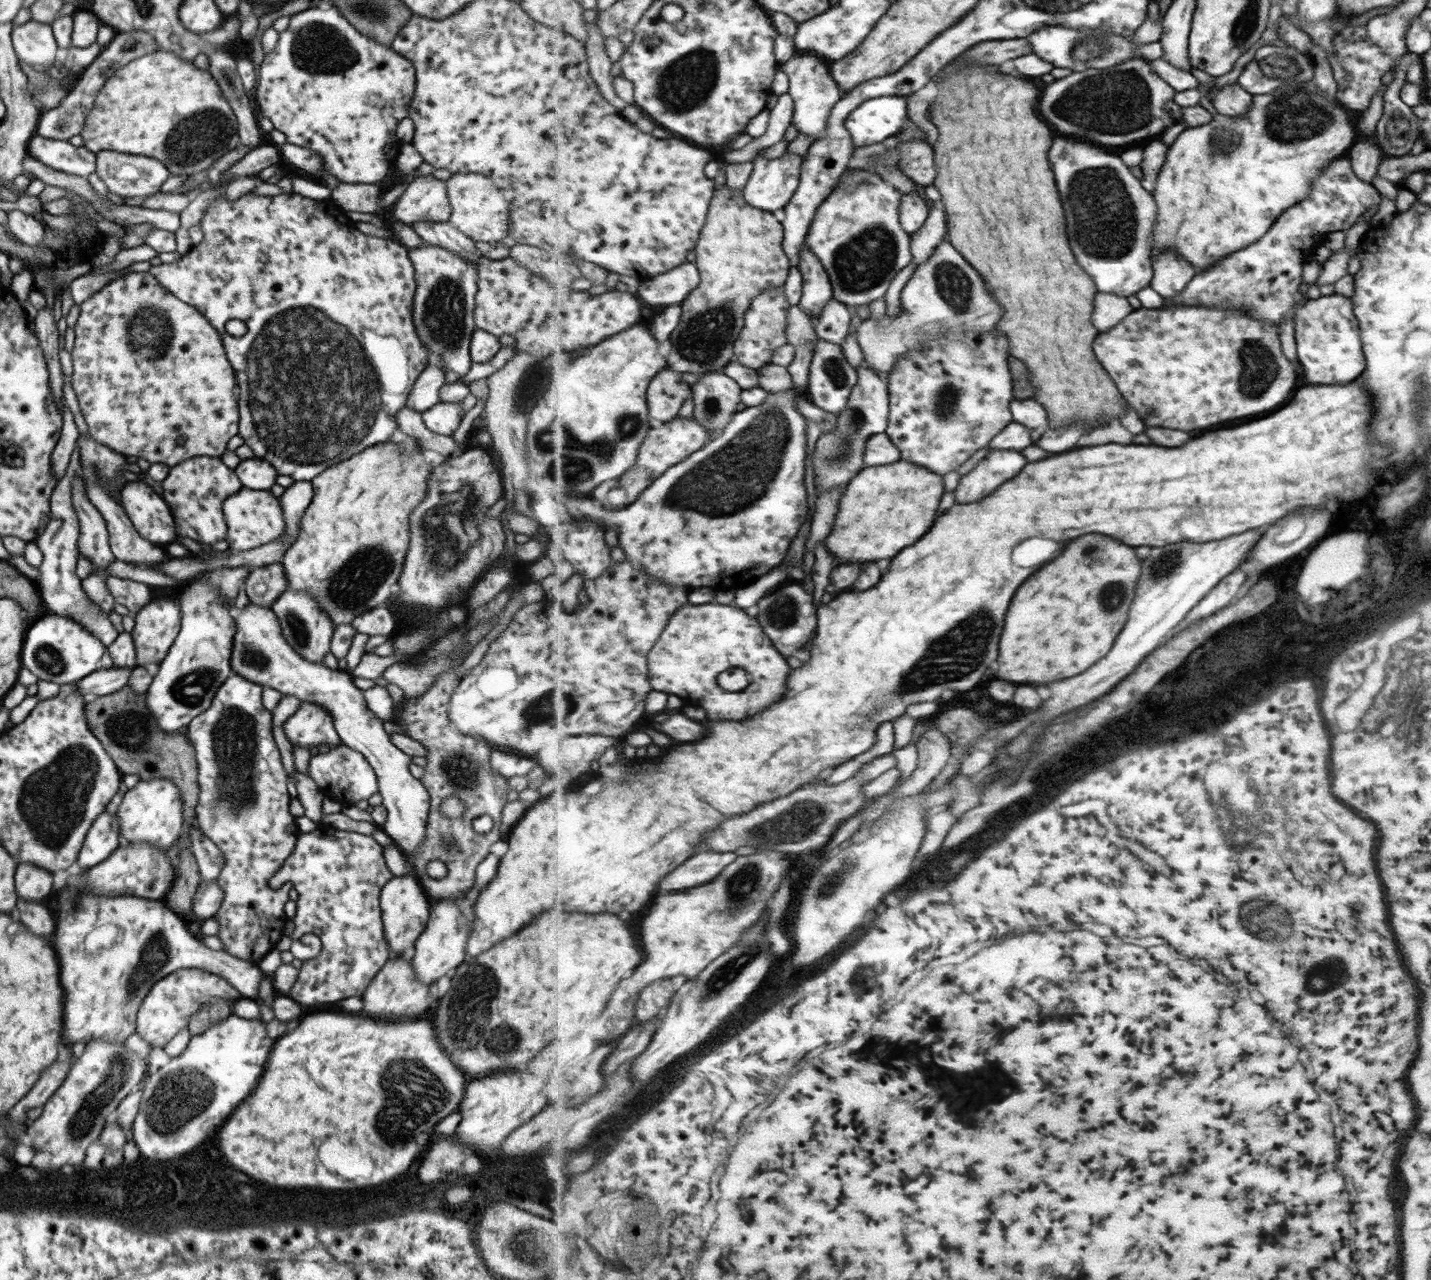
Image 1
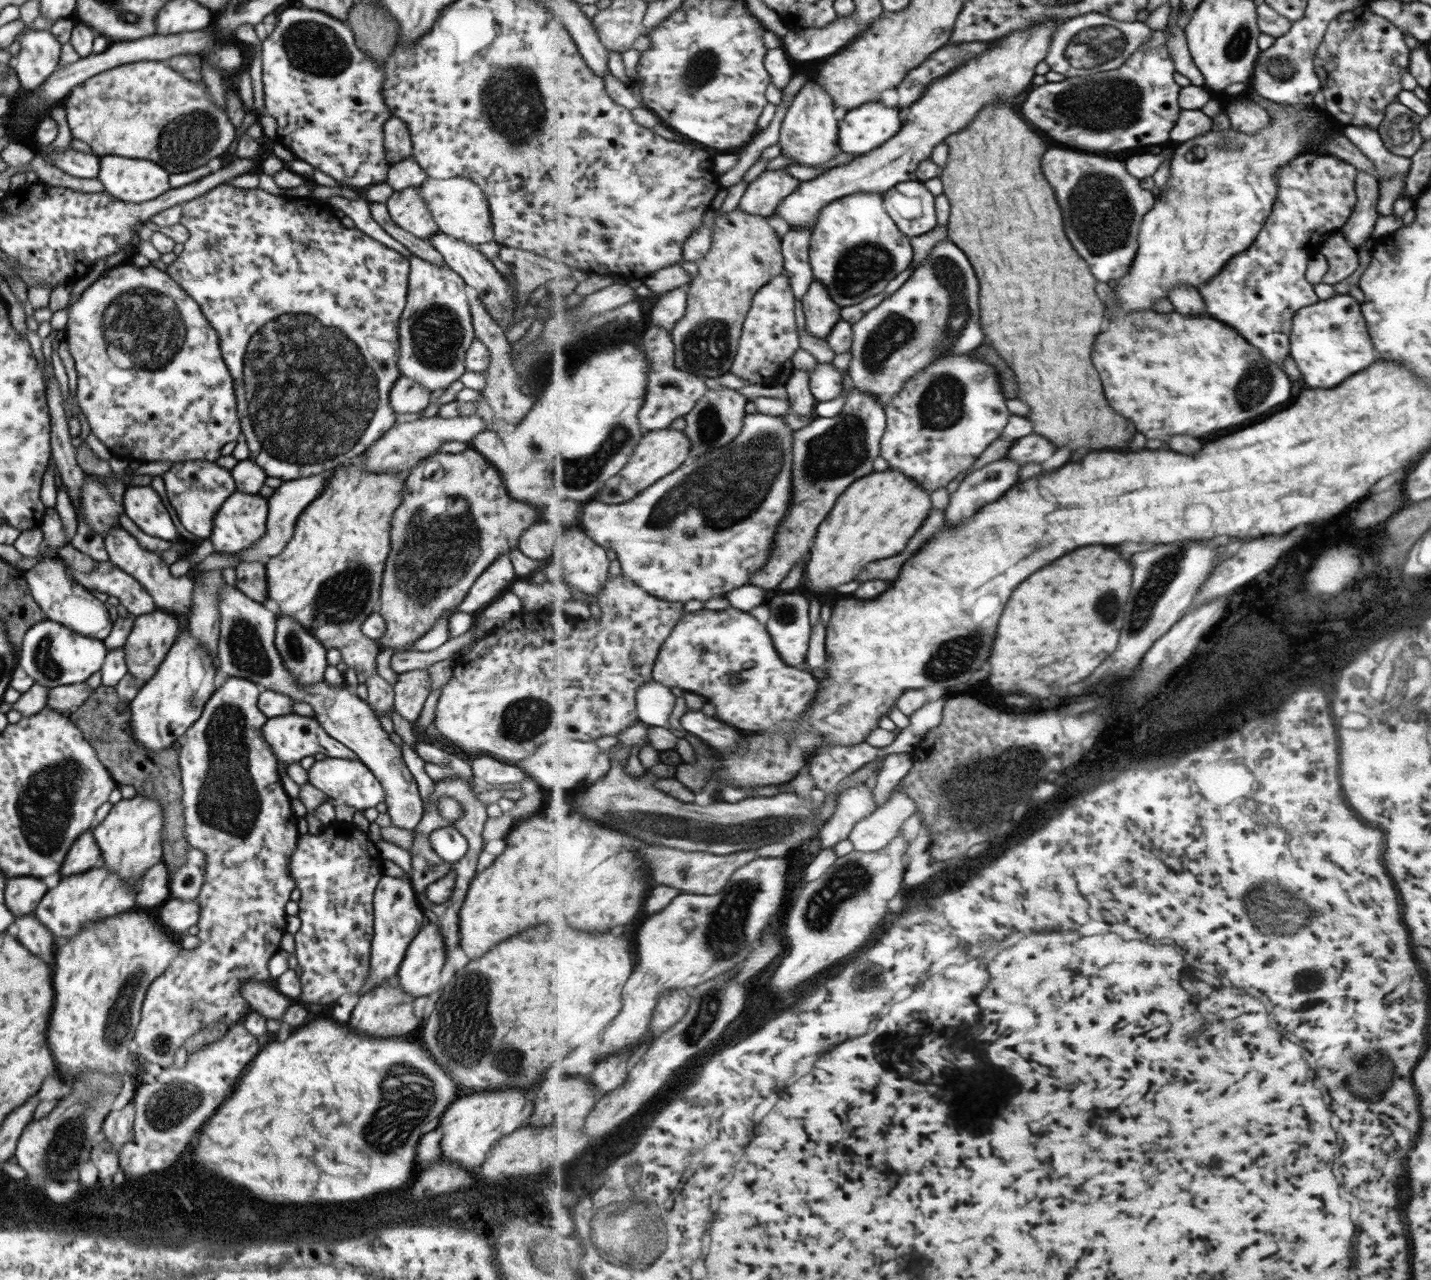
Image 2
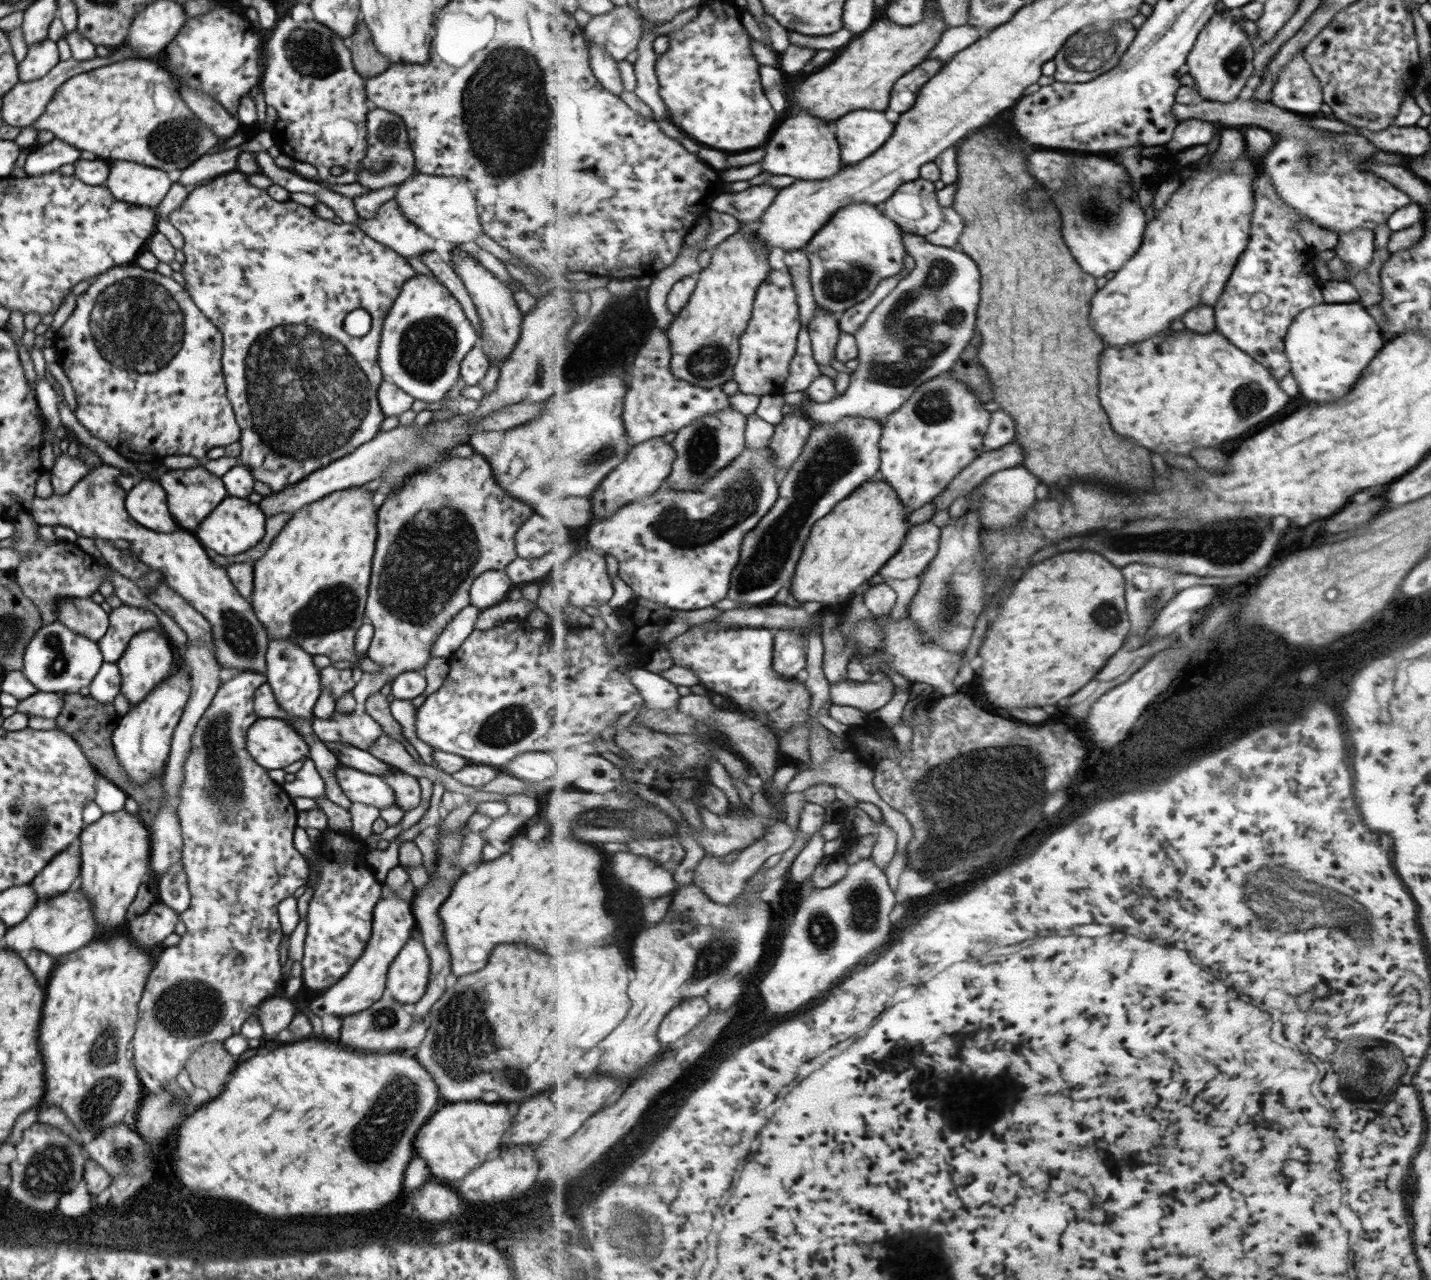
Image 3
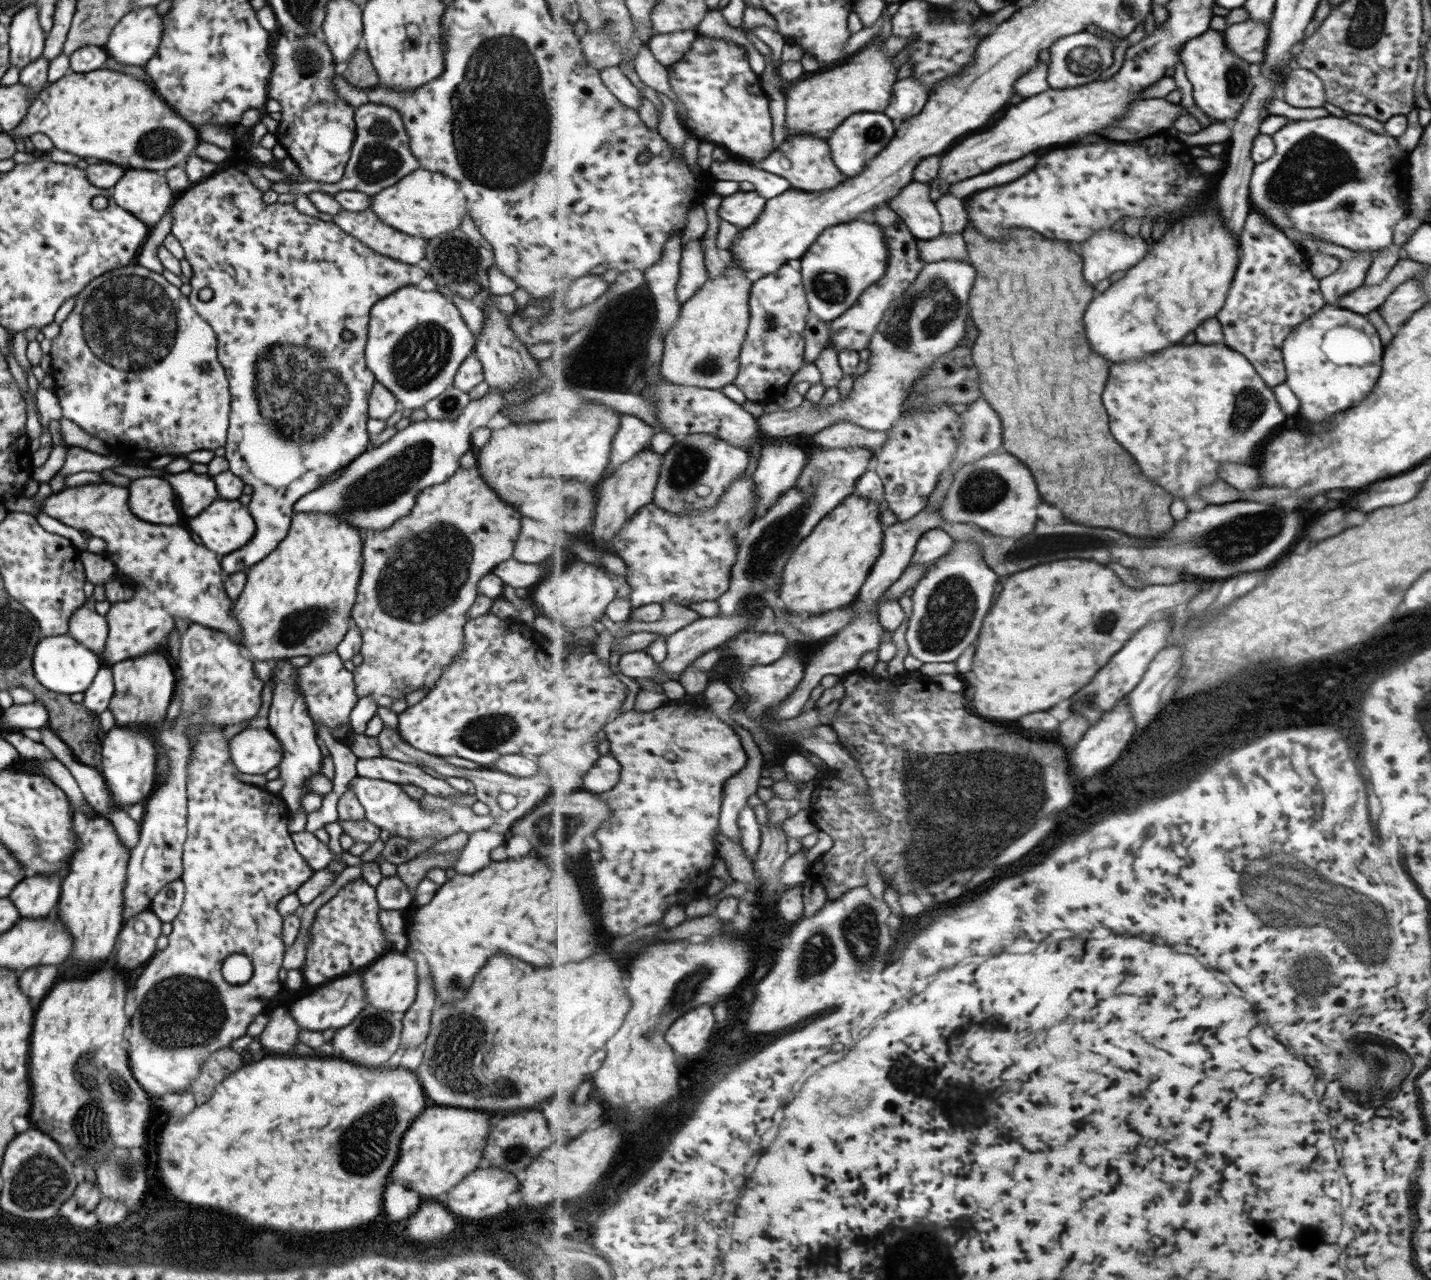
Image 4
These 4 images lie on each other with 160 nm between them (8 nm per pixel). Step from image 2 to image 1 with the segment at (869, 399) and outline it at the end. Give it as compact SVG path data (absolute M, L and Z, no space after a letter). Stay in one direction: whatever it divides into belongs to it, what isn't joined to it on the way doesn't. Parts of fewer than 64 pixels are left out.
M865 361L858 367L858 381L853 388L848 407L838 416L835 430L822 433L815 443L811 465L817 482L817 493L828 493L829 489L849 483L868 464L865 463L865 449L876 434L885 433L891 417L890 391L882 376Z

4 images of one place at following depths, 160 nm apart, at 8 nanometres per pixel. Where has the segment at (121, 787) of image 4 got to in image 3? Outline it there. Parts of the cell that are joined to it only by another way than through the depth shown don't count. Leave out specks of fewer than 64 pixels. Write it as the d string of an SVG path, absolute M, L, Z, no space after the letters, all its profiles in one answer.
M174 665L173 670L164 678L164 681L155 685L143 700L133 705L122 717L113 729L111 735L114 755L124 773L132 783L140 785L161 773L168 757L171 737L178 720L183 714L184 706L190 693L188 672Z

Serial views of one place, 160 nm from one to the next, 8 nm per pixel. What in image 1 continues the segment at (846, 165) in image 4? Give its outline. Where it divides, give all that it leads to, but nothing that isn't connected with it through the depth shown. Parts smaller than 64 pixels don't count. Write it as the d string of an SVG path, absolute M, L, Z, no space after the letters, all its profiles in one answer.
M899 95L872 98L856 108L846 121L846 128L857 147L895 137L908 125L908 100Z

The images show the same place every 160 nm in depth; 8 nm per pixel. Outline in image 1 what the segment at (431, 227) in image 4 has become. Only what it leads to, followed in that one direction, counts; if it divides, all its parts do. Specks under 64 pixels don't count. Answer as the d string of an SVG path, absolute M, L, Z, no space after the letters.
M455 173L446 182L446 195L450 204L447 221L475 242L494 243L508 235L510 218L506 200L498 186L479 173Z

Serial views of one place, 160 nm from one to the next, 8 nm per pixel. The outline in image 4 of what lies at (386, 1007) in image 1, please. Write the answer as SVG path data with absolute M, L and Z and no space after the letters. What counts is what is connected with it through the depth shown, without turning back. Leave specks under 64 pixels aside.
M365 1004L361 1012L347 1026L333 1030L329 1035L332 1048L339 1056L353 1064L366 1067L383 1066L384 1062L399 1048L402 1021L393 1018L392 1012L387 1012Z

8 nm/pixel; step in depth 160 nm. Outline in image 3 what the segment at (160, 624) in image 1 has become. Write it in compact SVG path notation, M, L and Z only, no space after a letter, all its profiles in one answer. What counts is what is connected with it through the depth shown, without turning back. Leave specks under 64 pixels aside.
M161 628L149 629L133 635L123 654L114 662L120 672L120 692L126 701L129 701L130 708L137 702L143 700L155 685L164 681L165 677L173 670L173 656L171 655L171 642Z

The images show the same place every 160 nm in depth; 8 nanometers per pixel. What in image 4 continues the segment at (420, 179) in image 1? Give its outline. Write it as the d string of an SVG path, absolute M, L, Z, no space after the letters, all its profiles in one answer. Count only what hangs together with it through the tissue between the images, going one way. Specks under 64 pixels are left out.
M341 209L337 214L332 215L332 221L339 229L344 230L351 237L361 241L368 249L374 253L381 254L394 261L404 262L405 264L416 265L423 261L425 256L426 239L392 229L391 226L384 225L379 217L376 217L373 211L369 209L361 212L349 212Z

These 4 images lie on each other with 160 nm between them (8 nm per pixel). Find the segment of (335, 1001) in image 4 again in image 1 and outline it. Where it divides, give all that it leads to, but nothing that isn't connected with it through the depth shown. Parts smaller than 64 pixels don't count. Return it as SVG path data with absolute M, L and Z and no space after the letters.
M411 875L391 877L379 893L379 908L383 925L385 942L389 945L391 957L410 959L414 955L416 938L421 934L426 922L431 905L425 896L417 878Z

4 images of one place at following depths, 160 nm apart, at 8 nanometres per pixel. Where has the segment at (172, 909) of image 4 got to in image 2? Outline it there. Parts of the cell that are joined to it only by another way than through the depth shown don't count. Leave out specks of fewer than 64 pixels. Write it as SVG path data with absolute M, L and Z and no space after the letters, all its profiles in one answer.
M188 850L181 868L173 872L169 870L168 894L171 899L188 901L198 895L205 874L205 855L202 850Z

